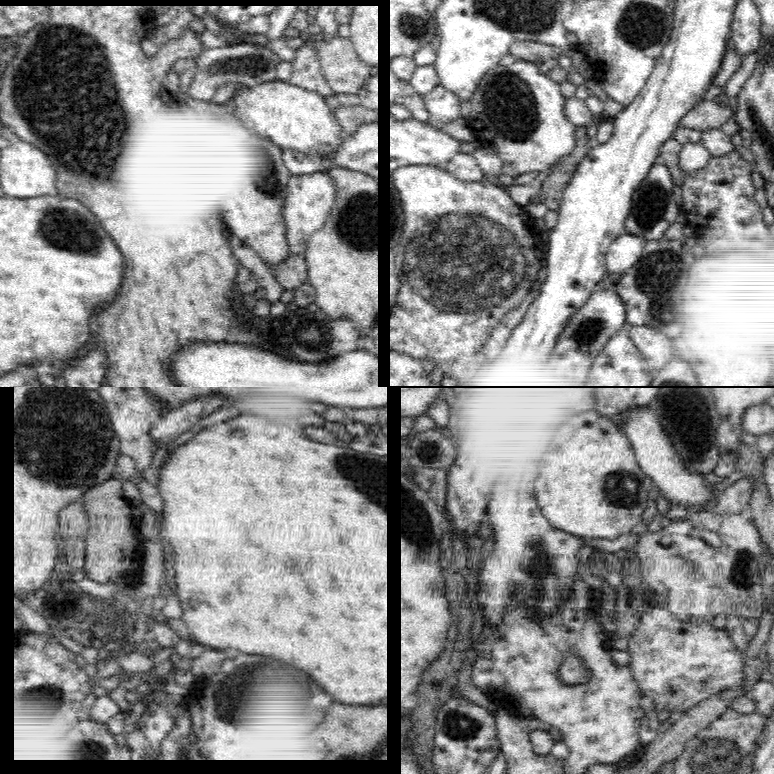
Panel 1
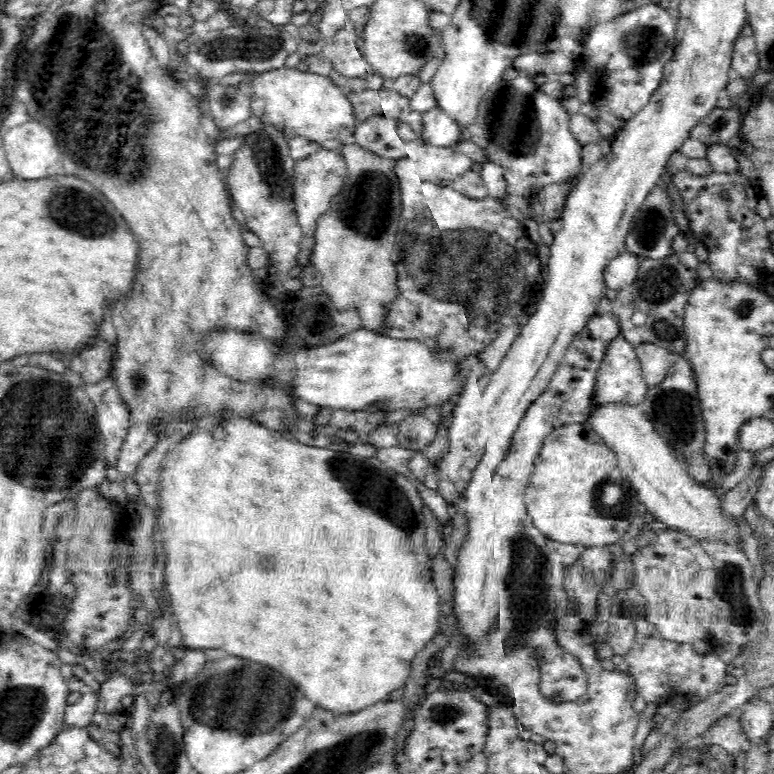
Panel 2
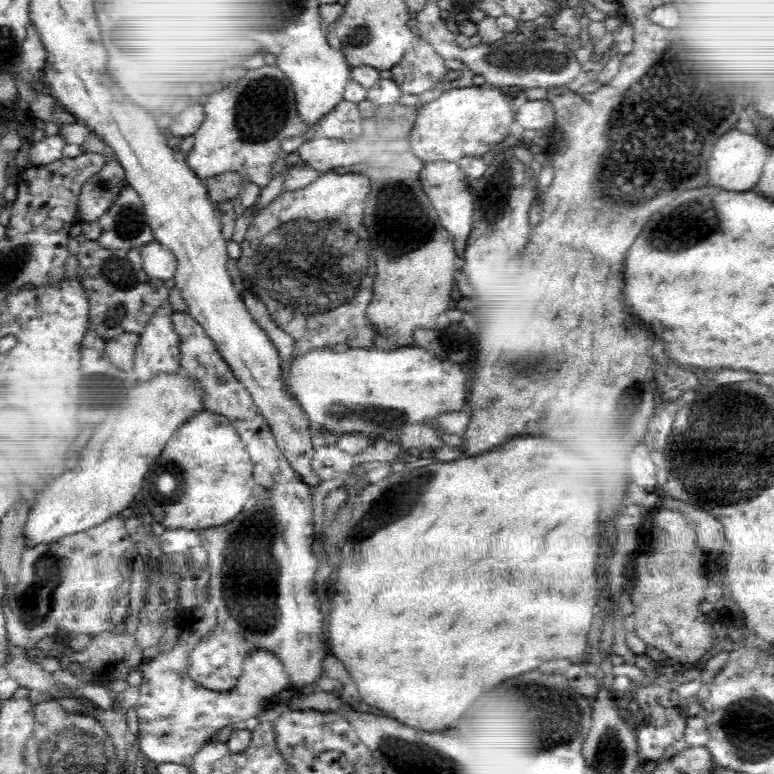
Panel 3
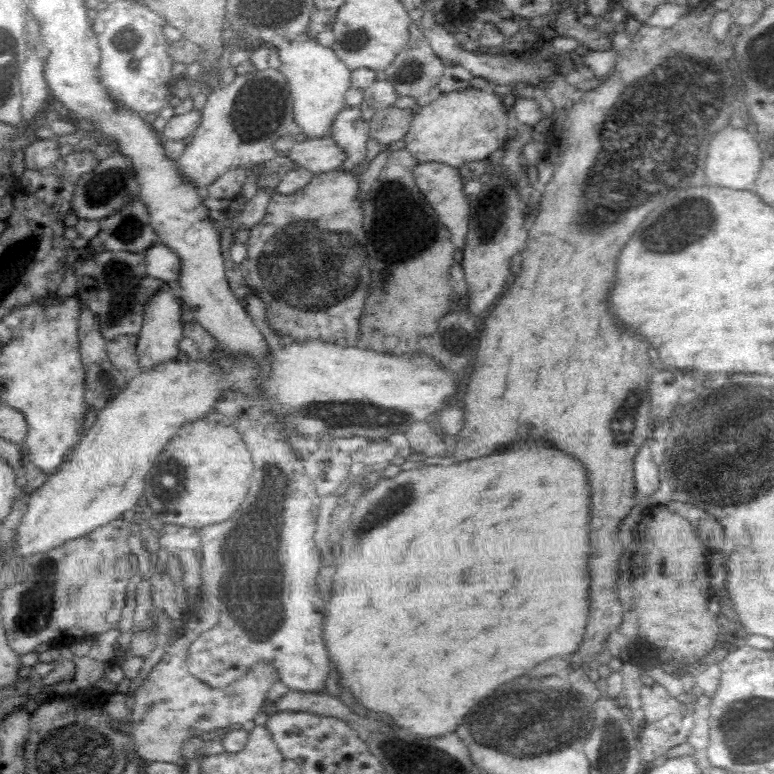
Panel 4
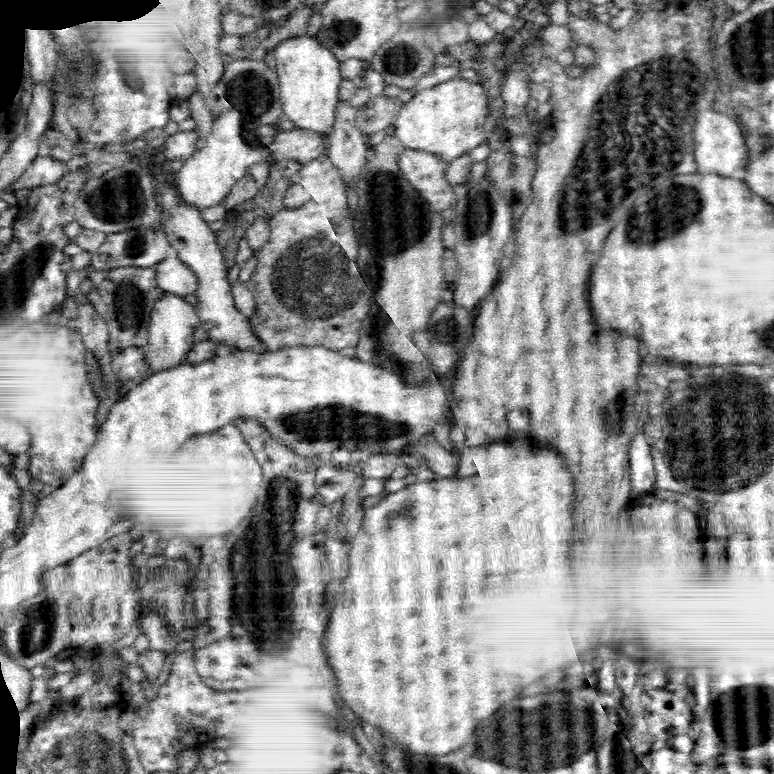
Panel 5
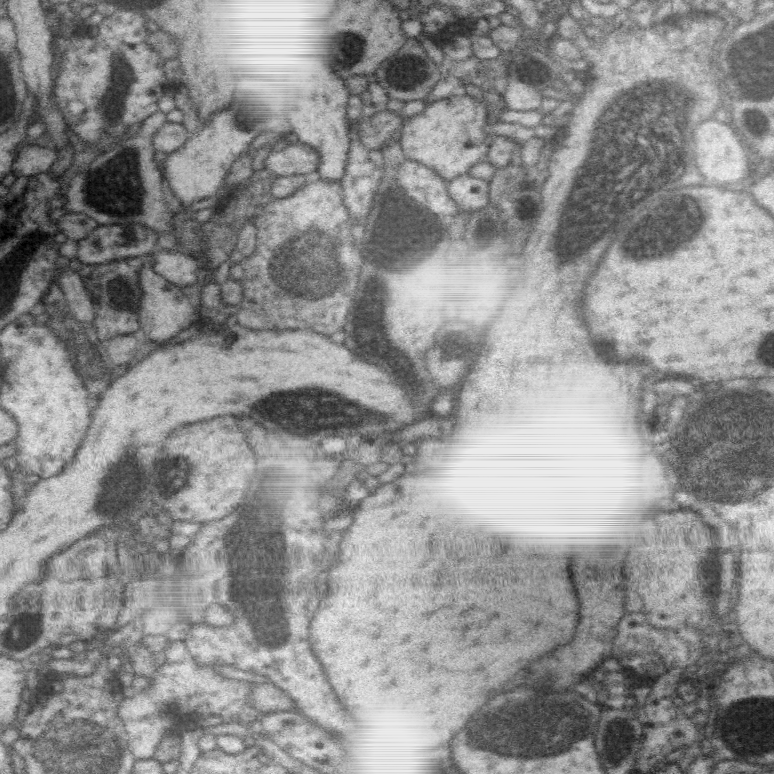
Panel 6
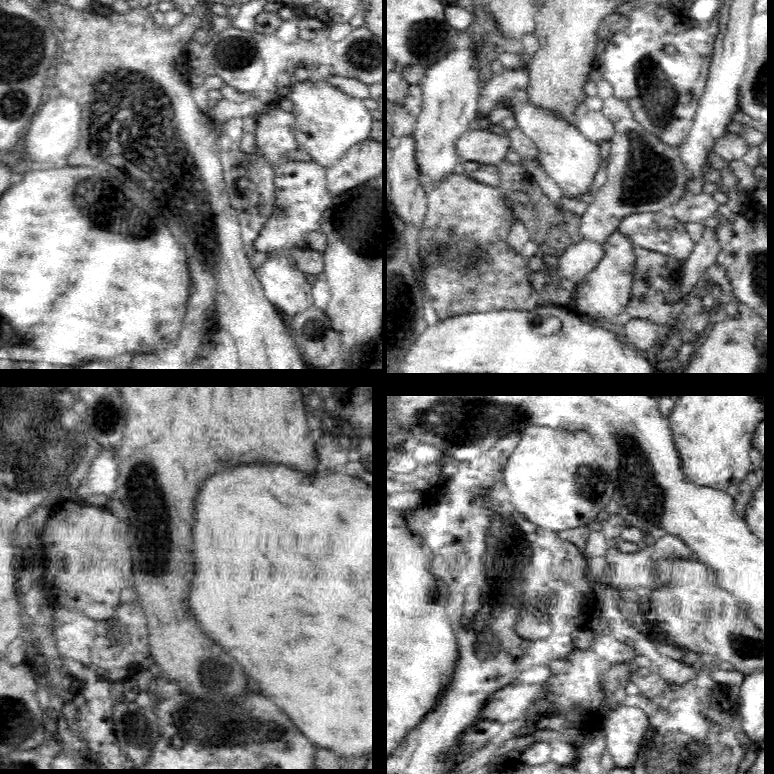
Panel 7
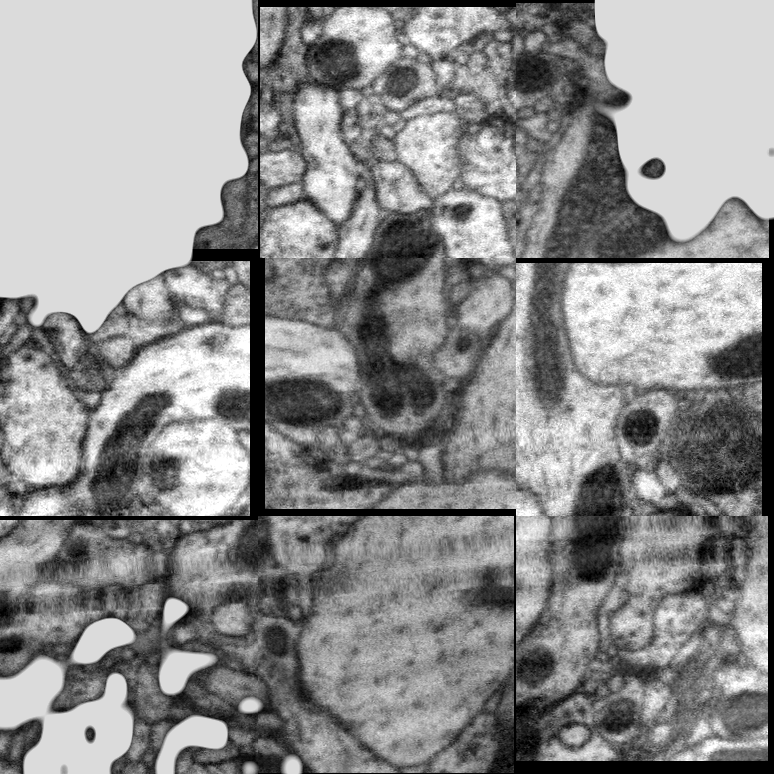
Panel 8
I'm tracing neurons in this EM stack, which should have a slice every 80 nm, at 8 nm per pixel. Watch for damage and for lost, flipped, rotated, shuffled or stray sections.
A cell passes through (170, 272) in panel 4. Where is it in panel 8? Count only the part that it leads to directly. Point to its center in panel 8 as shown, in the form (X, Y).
(196, 290)

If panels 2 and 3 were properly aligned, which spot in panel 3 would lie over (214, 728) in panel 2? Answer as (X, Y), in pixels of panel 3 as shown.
(556, 741)

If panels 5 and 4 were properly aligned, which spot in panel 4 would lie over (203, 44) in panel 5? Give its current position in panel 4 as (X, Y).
(211, 56)

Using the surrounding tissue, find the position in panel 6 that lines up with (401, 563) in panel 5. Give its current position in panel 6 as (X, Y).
(393, 551)

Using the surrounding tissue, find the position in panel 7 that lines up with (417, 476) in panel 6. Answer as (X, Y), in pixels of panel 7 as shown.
(341, 471)

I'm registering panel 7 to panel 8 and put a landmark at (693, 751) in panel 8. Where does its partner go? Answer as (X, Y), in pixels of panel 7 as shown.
(58, 759)

